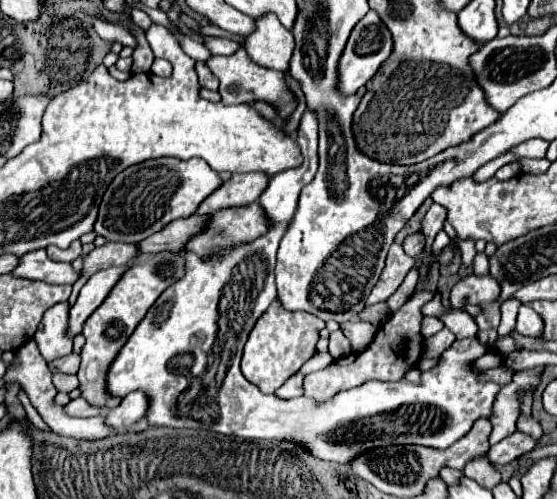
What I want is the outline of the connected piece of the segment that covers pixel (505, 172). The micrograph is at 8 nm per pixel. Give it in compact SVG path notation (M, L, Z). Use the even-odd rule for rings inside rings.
M508 163L508 165L500 167L494 177L496 177L498 181L502 181L502 179L512 179L512 177L516 177L518 173L520 173L520 165L518 165L518 163Z

